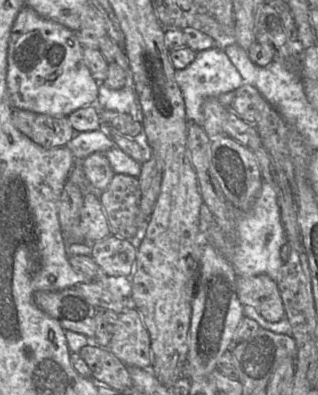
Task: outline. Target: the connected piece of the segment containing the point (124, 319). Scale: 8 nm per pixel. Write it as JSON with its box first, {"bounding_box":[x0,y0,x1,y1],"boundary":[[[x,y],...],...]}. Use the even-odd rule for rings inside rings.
{"bounding_box":[107,309,152,369],"boundary":[[[136,309],[116,315],[116,328],[107,349],[126,366],[150,369],[152,364],[151,340],[142,317]]]}

